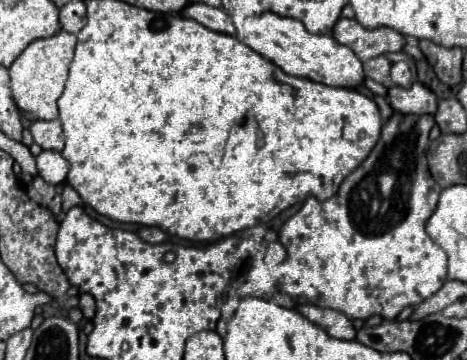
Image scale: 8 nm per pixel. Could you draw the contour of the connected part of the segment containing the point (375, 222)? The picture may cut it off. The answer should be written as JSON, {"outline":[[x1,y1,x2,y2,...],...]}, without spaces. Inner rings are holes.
{"outline":[[392,113,392,117,386,121,386,125,382,127,382,135,376,143,376,147,370,151,370,155,360,163,360,167,356,171,352,171,340,185,338,193,326,201,318,201,314,197,306,199,306,203,300,207,300,211,296,211,280,229,278,229,278,241,286,247,286,259,272,269,270,277,272,283,278,291,290,295,290,297,300,297,306,299,318,307,330,307,336,311,342,311,344,315,348,315,350,319,368,319,372,315,380,315,382,319,396,319,398,313,408,307,408,305,420,305,424,299,432,297,442,283,446,281,446,255,444,251,432,243,432,239,428,237,424,225,428,221,428,217,432,215,432,211,436,209,438,197,440,197,440,185,432,179,430,171,428,171,428,163,426,163,426,149,428,149,428,135,430,129,434,125,434,117,432,115,400,115,400,113]]}

